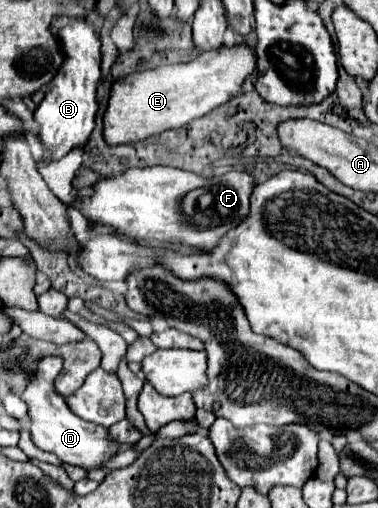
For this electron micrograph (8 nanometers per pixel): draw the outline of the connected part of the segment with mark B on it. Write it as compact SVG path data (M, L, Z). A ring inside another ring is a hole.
M56 16L52 20L50 32L60 42L66 58L58 74L48 84L48 92L40 106L36 108L36 122L40 124L40 140L44 150L44 164L66 156L74 146L88 142L94 128L94 118L98 112L96 88L100 84L100 38L94 26L86 18L66 18Z

